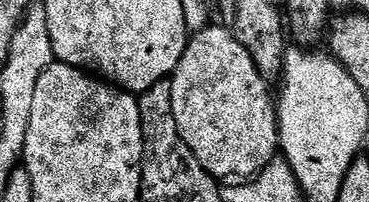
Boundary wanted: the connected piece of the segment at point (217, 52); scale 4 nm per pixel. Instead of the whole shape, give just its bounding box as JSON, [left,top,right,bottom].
[169,24,280,180]

